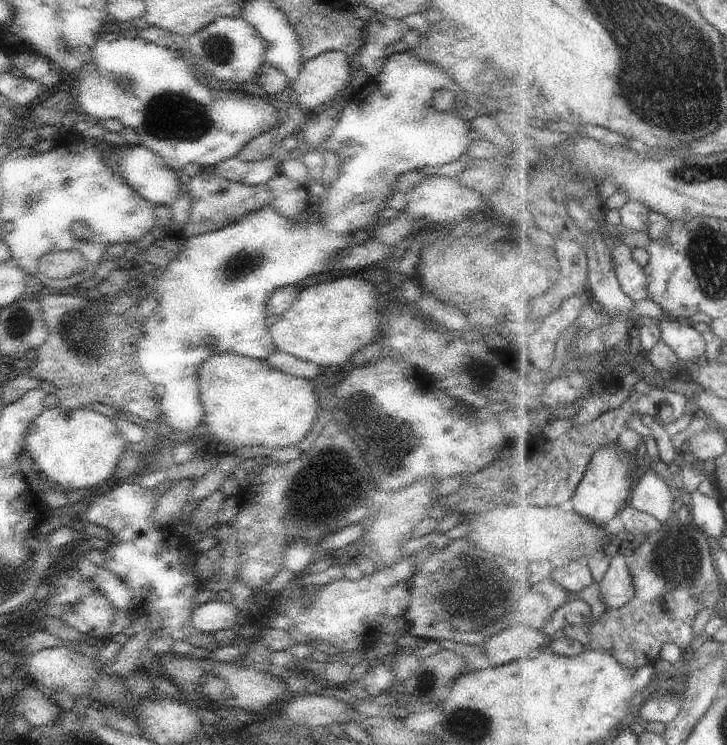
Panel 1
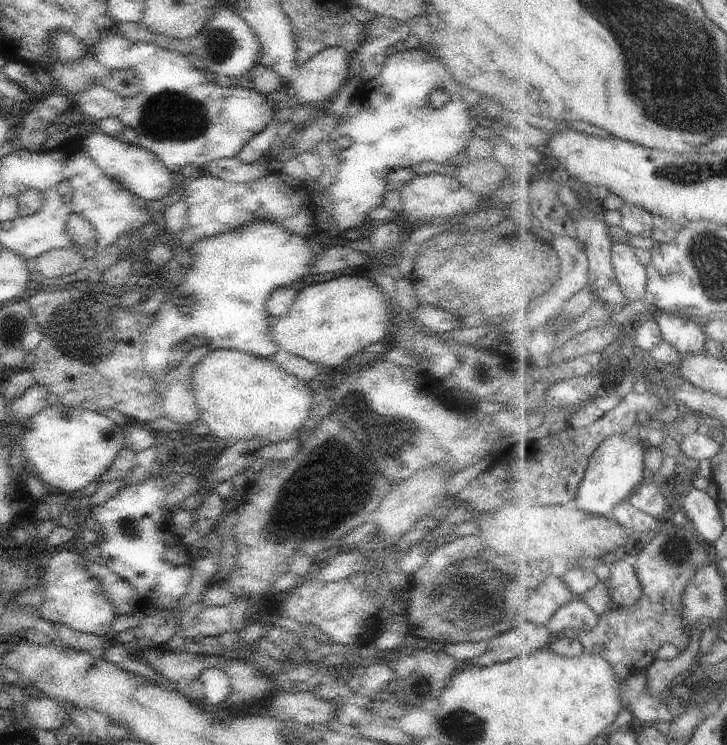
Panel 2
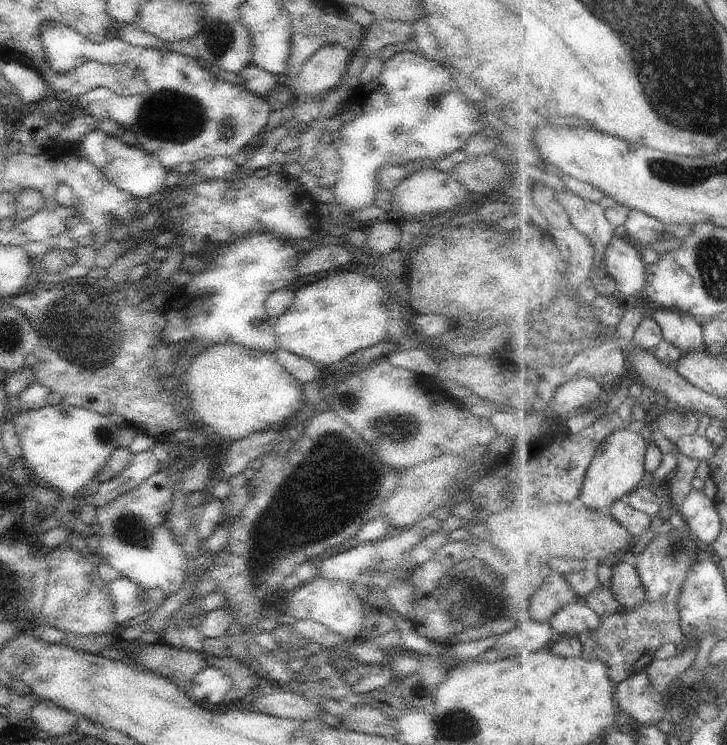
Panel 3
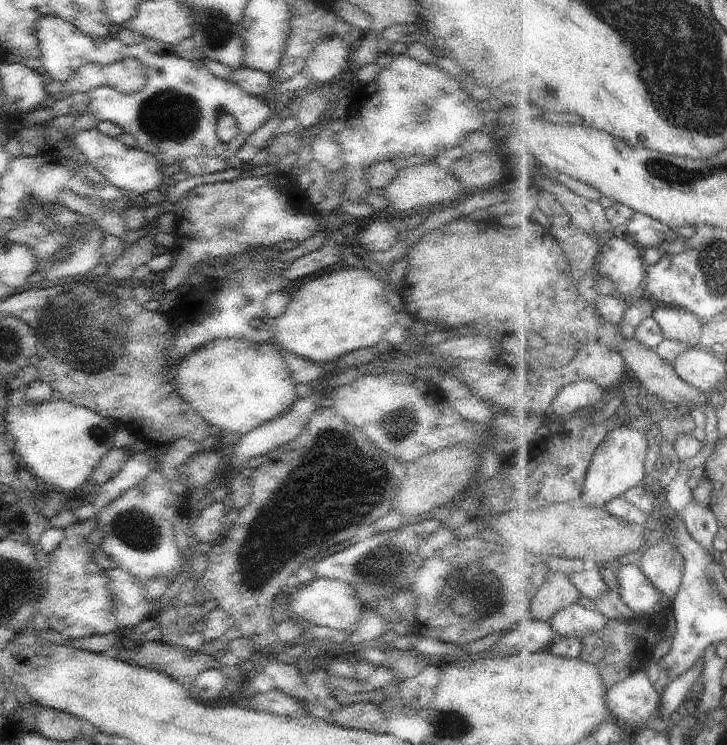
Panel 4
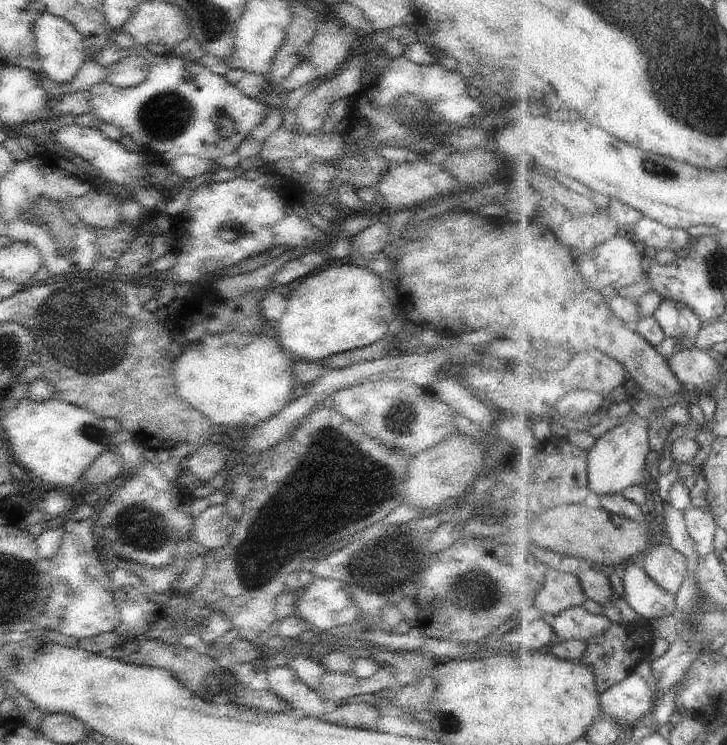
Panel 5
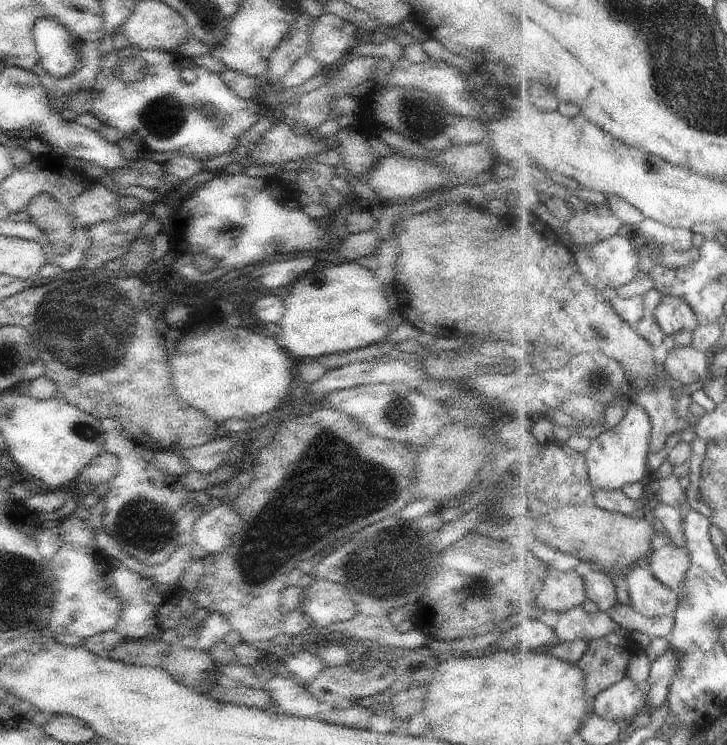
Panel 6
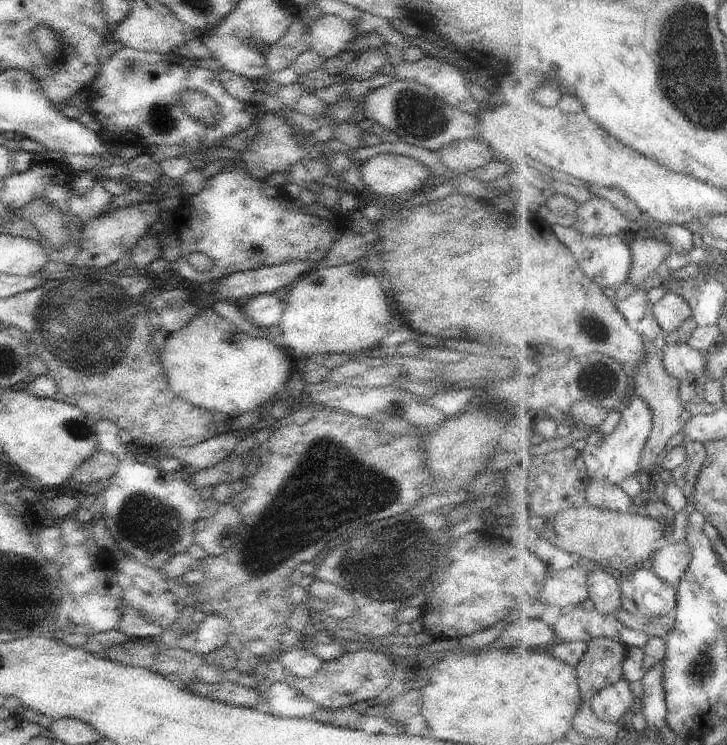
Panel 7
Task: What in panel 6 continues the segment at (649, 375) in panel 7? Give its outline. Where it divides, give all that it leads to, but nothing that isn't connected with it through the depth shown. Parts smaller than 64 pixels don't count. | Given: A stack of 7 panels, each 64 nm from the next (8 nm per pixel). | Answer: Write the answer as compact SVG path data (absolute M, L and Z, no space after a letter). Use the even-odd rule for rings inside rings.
M669 378L659 382L657 386L639 388L637 403L649 414L652 424L650 452L659 452L665 448L665 444L668 444L667 440L671 434L690 428L689 422L679 418L675 412L678 400L673 396L673 390L676 384L672 378ZM657 442L659 444L663 442L663 446L657 448Z

